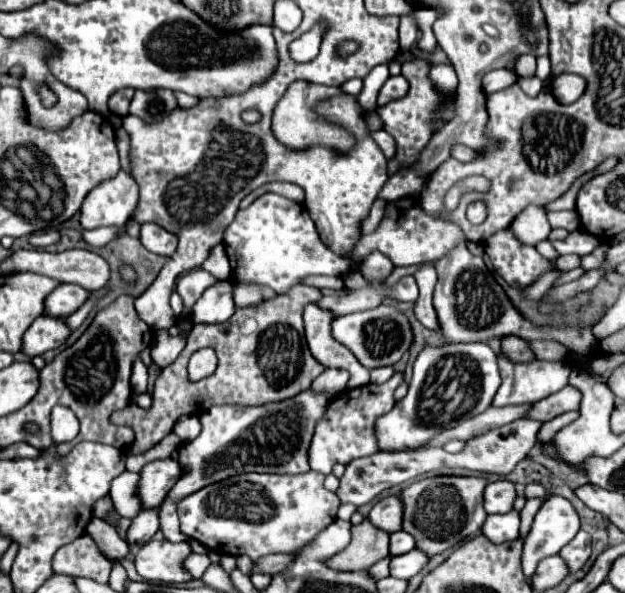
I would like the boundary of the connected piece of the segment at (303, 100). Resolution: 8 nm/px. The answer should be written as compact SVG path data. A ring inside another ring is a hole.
M294 80L288 90L284 92L284 96L280 98L280 102L276 104L274 108L274 118L272 118L272 132L274 136L284 142L286 146L302 146L302 148L308 148L308 146L316 146L316 144L322 144L322 146L328 146L328 148L334 148L334 150L348 150L354 146L354 136L348 134L346 130L342 128L336 128L336 126L328 126L324 124L314 112L314 104L316 100L322 100L322 98L330 98L330 96L336 96L340 94L340 90L336 86L322 86L322 84L312 84L312 82L302 82L302 80Z

